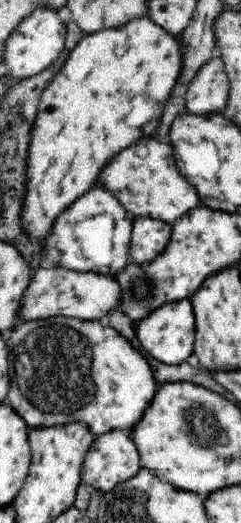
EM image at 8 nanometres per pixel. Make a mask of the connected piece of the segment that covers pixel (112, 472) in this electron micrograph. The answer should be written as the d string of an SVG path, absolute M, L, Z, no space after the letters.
M112 430L98 435L86 453L81 470L81 482L106 492L117 484L130 480L140 470L140 453L129 432Z

